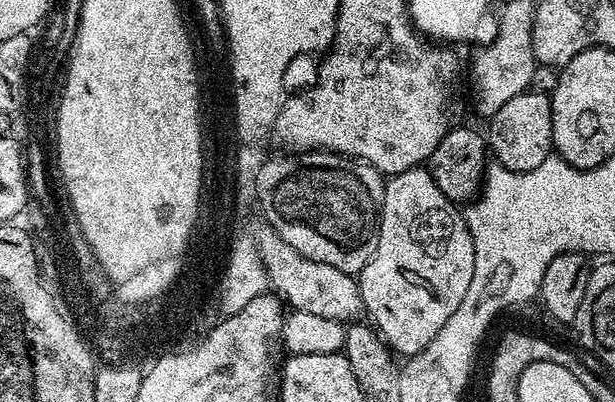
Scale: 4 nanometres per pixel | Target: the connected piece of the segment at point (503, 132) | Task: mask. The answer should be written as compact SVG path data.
M530 88L507 100L488 119L487 146L496 163L509 171L531 171L543 164L552 153L553 125L551 124L552 99L548 93Z

